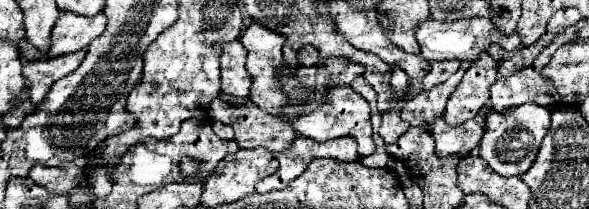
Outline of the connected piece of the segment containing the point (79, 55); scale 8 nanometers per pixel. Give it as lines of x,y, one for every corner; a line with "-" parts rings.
86,47
70,53
70,55
58,55
58,57
50,57
50,59
38,59
32,63
24,65
24,77
28,79
28,89
24,91
24,97
30,97
30,101
34,105
40,105
46,97
46,93
50,91
50,87
66,77
68,73
72,73
84,59
86,55

